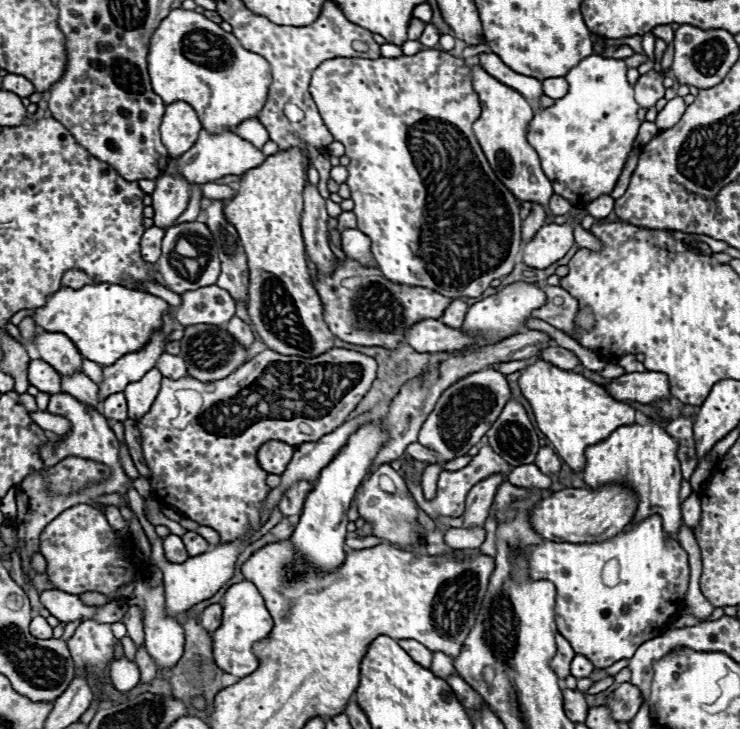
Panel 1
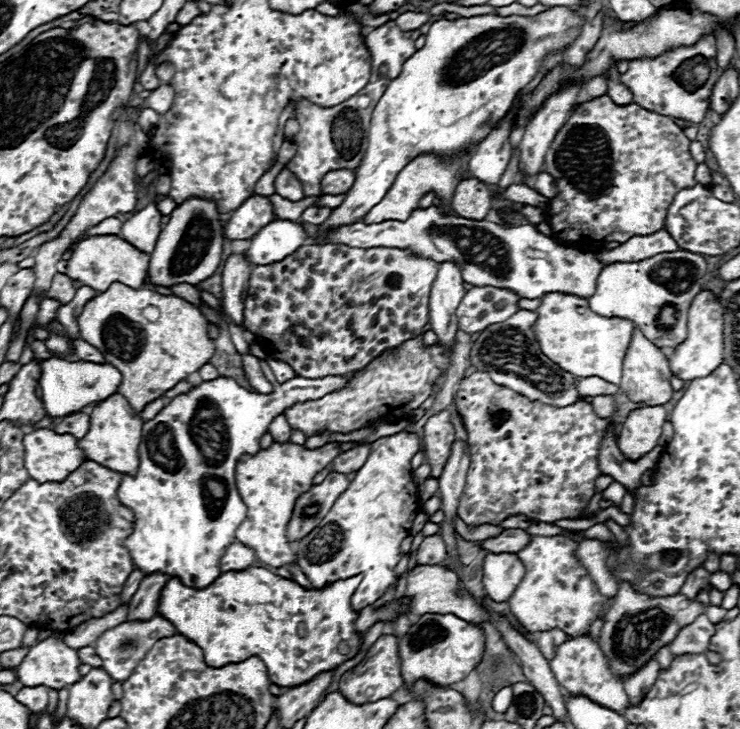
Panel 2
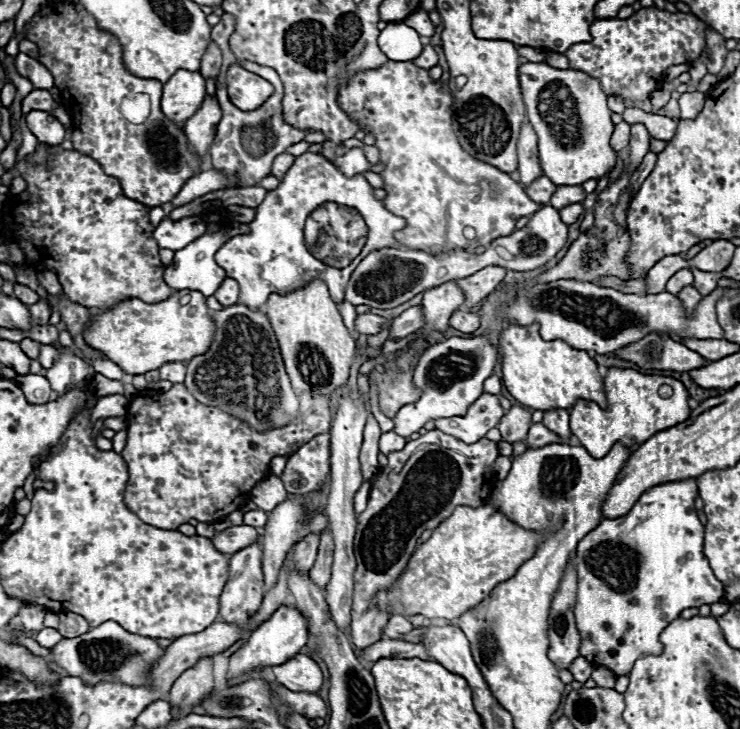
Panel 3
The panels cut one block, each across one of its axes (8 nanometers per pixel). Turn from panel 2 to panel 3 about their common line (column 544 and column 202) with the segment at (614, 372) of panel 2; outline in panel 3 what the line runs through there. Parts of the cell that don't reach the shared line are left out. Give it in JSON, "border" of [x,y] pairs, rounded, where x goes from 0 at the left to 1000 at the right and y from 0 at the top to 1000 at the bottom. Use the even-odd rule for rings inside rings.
{"border":[[[246,398],[211,417],[197,417],[184,409],[159,414],[154,422],[124,436],[119,455],[114,455],[114,466],[119,466],[124,477],[135,480],[146,494],[157,497],[170,513],[184,516],[214,508],[224,497],[251,497],[262,488],[278,486],[289,458],[292,444],[286,439],[286,425],[278,420],[278,406],[273,414],[270,401]],[[251,403],[257,403],[257,414],[243,417],[243,409]]]}

